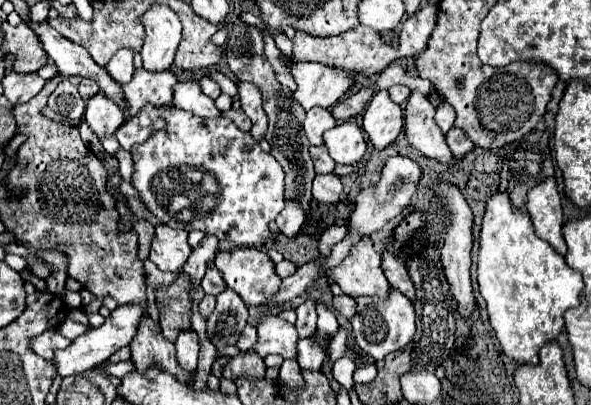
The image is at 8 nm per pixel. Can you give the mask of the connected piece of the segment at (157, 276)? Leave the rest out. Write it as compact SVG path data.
M148 258L143 262L144 271L146 272L146 294L147 302L149 303L149 315L156 322L159 322L159 310L155 305L155 291L159 286L170 285L182 272L163 272L160 271L154 263Z

